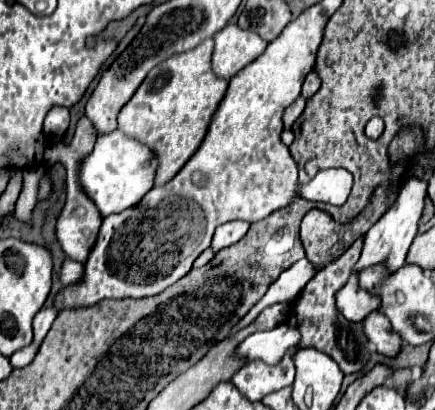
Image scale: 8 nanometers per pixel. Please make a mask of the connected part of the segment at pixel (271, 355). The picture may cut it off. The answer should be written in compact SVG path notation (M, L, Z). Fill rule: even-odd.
M282 323L270 331L256 331L242 341L238 355L244 355L248 361L262 359L266 363L278 363L290 349L296 347L296 339L300 337L298 327L300 323Z

